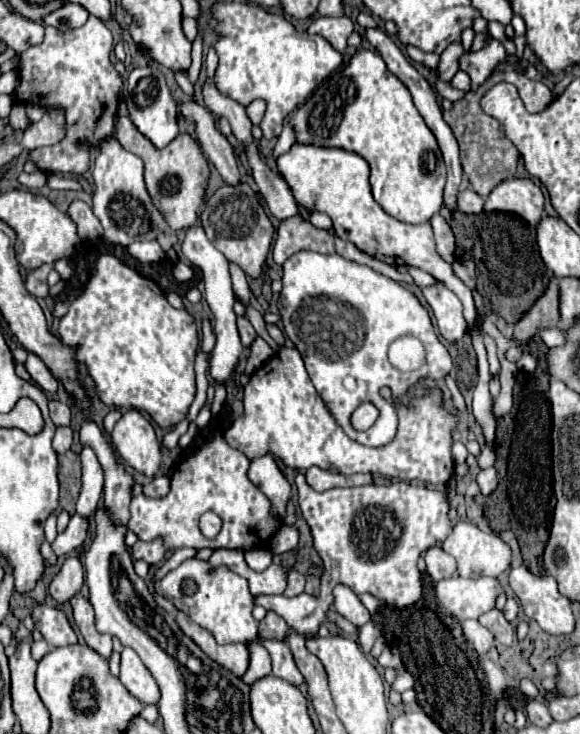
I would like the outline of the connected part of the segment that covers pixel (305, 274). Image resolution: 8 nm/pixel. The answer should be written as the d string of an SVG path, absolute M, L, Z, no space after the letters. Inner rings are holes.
M298 251L294 257L290 257L284 263L284 283L282 285L284 287L280 293L280 317L284 323L284 333L288 335L288 339L294 343L294 347L304 357L306 371L310 375L316 391L320 393L322 401L326 403L326 409L332 413L332 417L338 421L338 425L344 429L344 433L352 441L368 445L368 447L388 445L396 437L396 431L398 431L400 397L404 397L408 391L412 391L416 387L416 383L420 383L422 379L440 381L452 369L450 355L448 355L446 347L438 341L428 311L416 299L416 295L410 293L404 285L374 271L368 265L360 265L356 261L344 259L338 253L322 255L322 253L314 253L314 251ZM402 335L418 337L426 347L426 363L418 371L402 373L388 363L388 357L386 357L388 345ZM384 385L388 385L392 389L392 399L384 399L378 395L380 387L384 387ZM364 401L374 403L378 407L380 415L368 431L358 433L350 425L350 415Z

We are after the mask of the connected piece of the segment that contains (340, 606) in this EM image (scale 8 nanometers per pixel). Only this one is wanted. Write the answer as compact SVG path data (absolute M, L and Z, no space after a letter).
M338 585L334 589L334 609L352 621L356 627L362 627L366 621L370 621L368 609L362 605L358 595L352 589L346 589L344 585Z

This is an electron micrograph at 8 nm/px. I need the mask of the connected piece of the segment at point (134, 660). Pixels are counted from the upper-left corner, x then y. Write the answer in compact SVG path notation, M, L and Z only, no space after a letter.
M130 647L122 651L120 681L144 705L156 705L160 701L160 691L158 691L154 677L146 669L146 665L140 661L138 653Z

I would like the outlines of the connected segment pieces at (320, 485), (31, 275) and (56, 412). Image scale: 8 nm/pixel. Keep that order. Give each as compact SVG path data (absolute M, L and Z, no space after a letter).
M310 467L306 471L306 481L314 491L328 491L332 487L356 487L366 485L372 481L372 475L342 475L342 473L330 473L318 467Z
M46 263L46 265L40 265L38 269L34 271L28 271L28 277L26 277L26 289L30 295L34 297L46 297L48 295L48 283L46 283L46 277L52 269L52 263Z
M50 401L50 417L56 427L68 427L70 425L70 409L68 405L60 401Z

